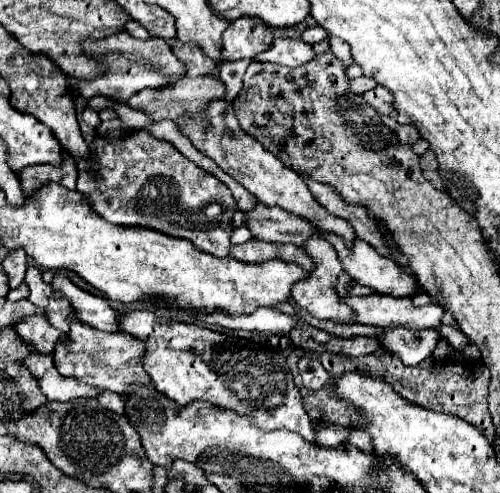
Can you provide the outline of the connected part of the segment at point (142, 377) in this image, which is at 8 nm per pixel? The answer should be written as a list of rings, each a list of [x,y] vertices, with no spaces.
[[[75,318],[69,320],[69,334],[67,334],[69,348],[55,348],[53,360],[59,374],[77,378],[81,382],[89,382],[91,386],[111,390],[117,394],[127,392],[131,384],[149,386],[151,380],[141,366],[141,356],[145,352],[145,344],[131,334],[125,332],[101,332],[93,326],[87,326]]]

